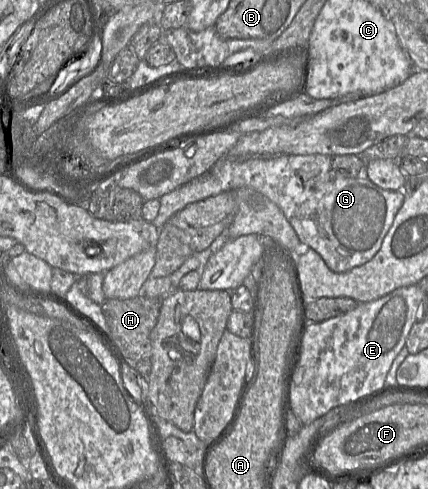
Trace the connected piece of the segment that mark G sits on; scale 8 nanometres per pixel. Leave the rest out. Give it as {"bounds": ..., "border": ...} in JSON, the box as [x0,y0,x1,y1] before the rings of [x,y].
{"bounds":[151,154,405,273],"border":[[[323,154],[276,155],[245,159],[221,158],[205,174],[159,197],[159,212],[151,223],[160,229],[173,215],[191,203],[224,192],[236,191],[239,188],[251,188],[279,207],[302,244],[316,251],[332,271],[344,273],[365,264],[379,251],[397,212],[403,205],[405,192],[382,189],[370,181],[365,174],[358,177],[335,177],[335,174],[331,173],[330,176],[330,168],[331,157]]]}

